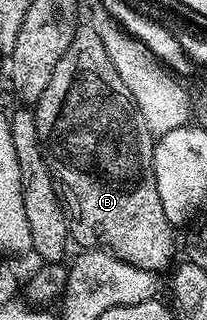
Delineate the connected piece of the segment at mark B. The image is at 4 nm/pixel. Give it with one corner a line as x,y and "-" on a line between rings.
81,25
77,29
70,48
66,48
66,56
58,60
58,68
54,68
50,84
46,84
46,92
42,92
34,109
38,140
68,221
71,241
75,245
77,242
80,248
109,250
123,262
138,268
167,271
173,265
176,238
158,196
152,155
154,135
143,122
135,100
123,84
122,76
118,76
106,48
102,48
100,32
95,25

